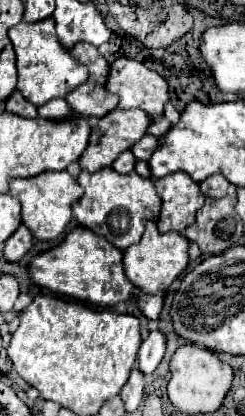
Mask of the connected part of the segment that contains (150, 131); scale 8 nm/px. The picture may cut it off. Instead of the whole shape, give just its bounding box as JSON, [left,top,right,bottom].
[147,117,171,137]

